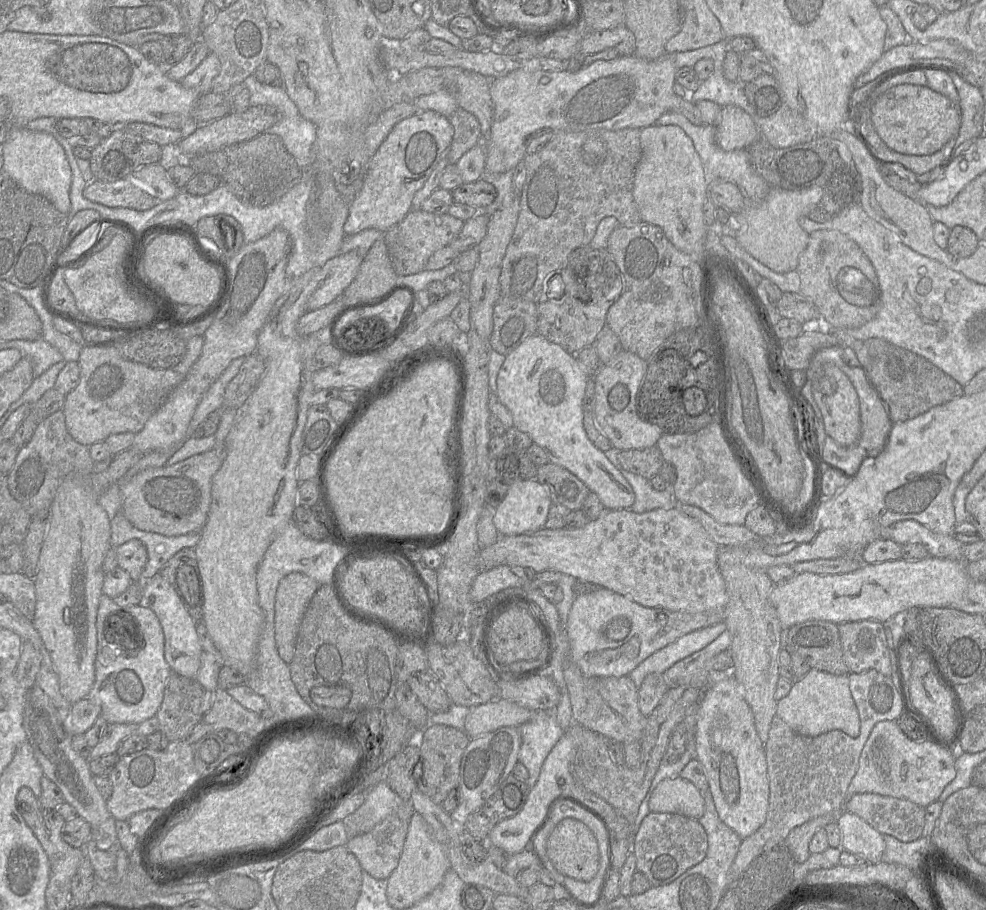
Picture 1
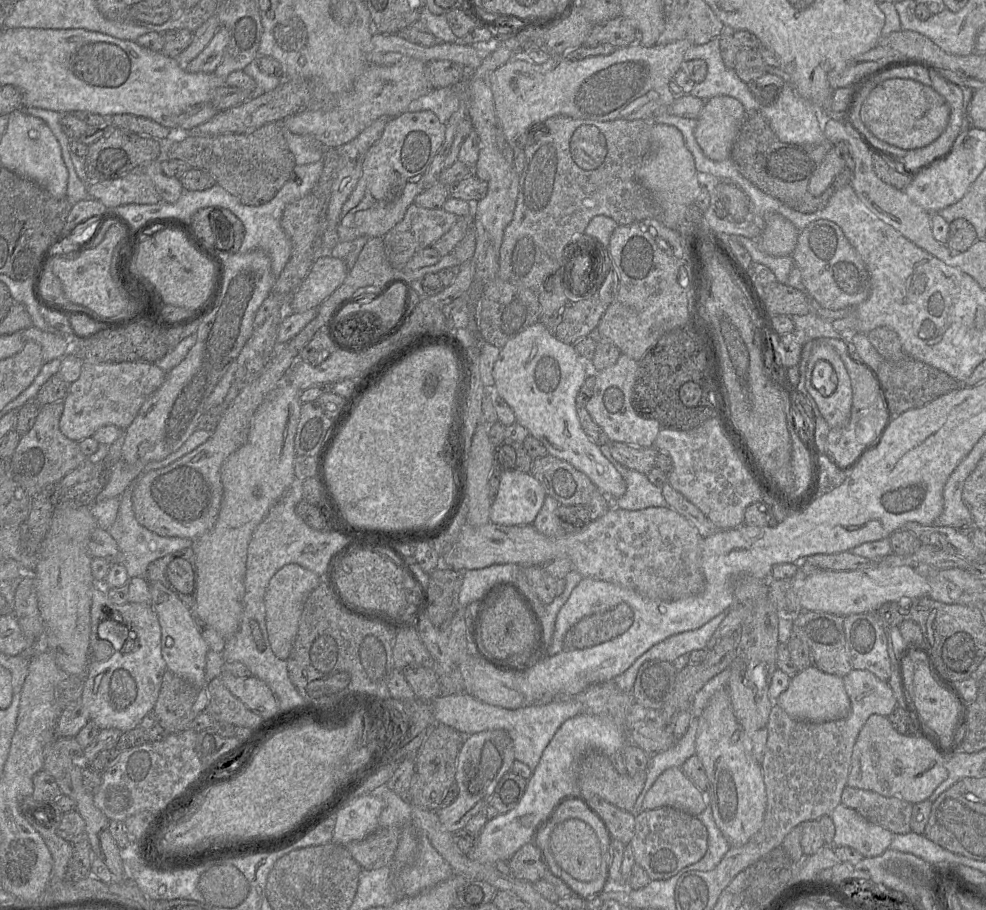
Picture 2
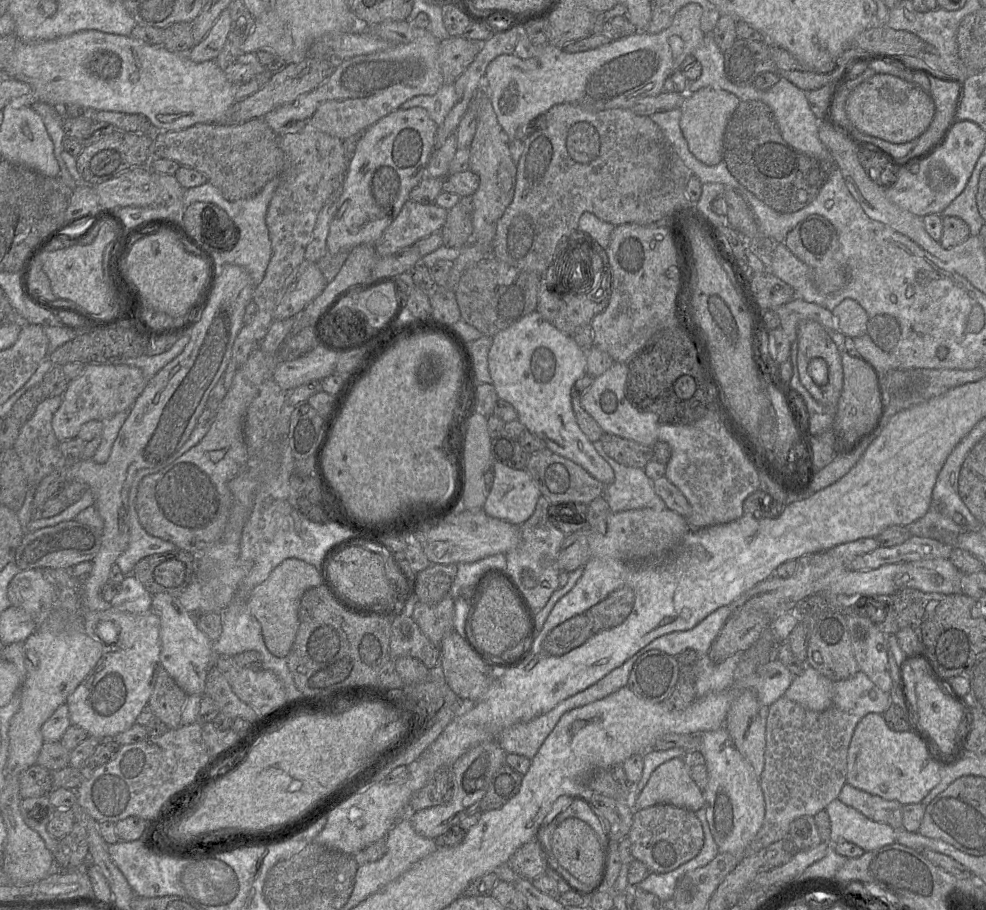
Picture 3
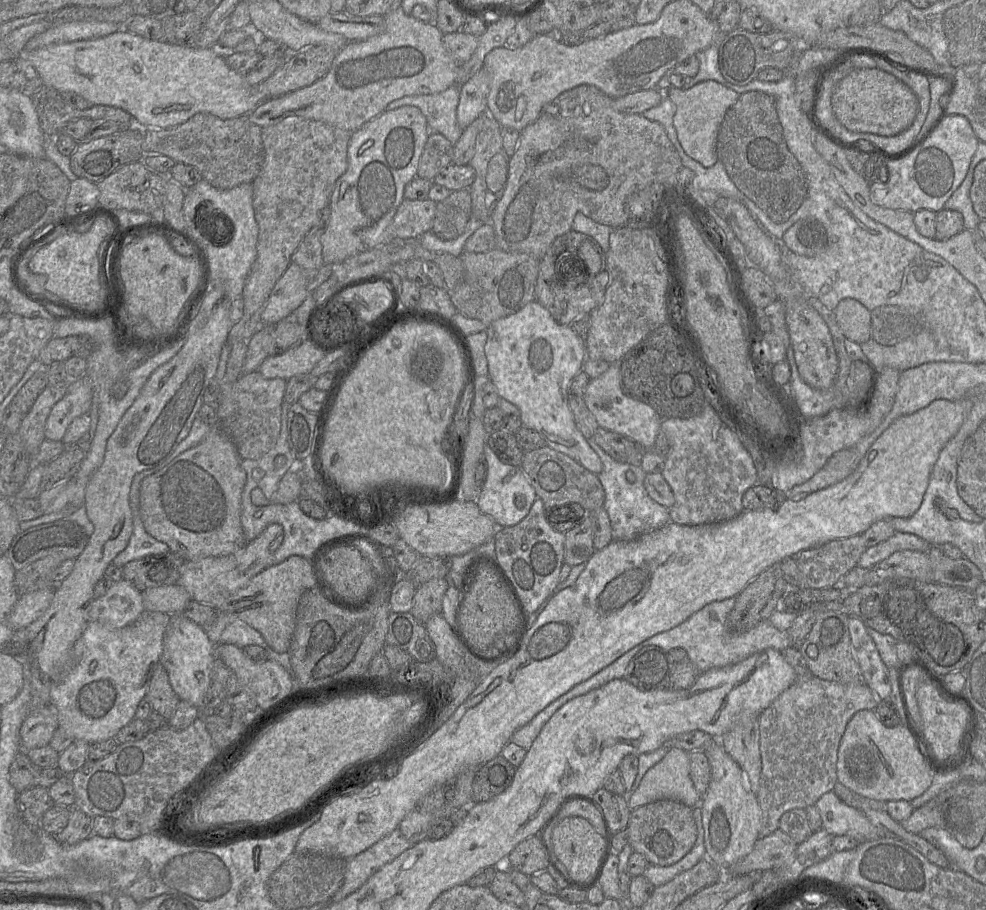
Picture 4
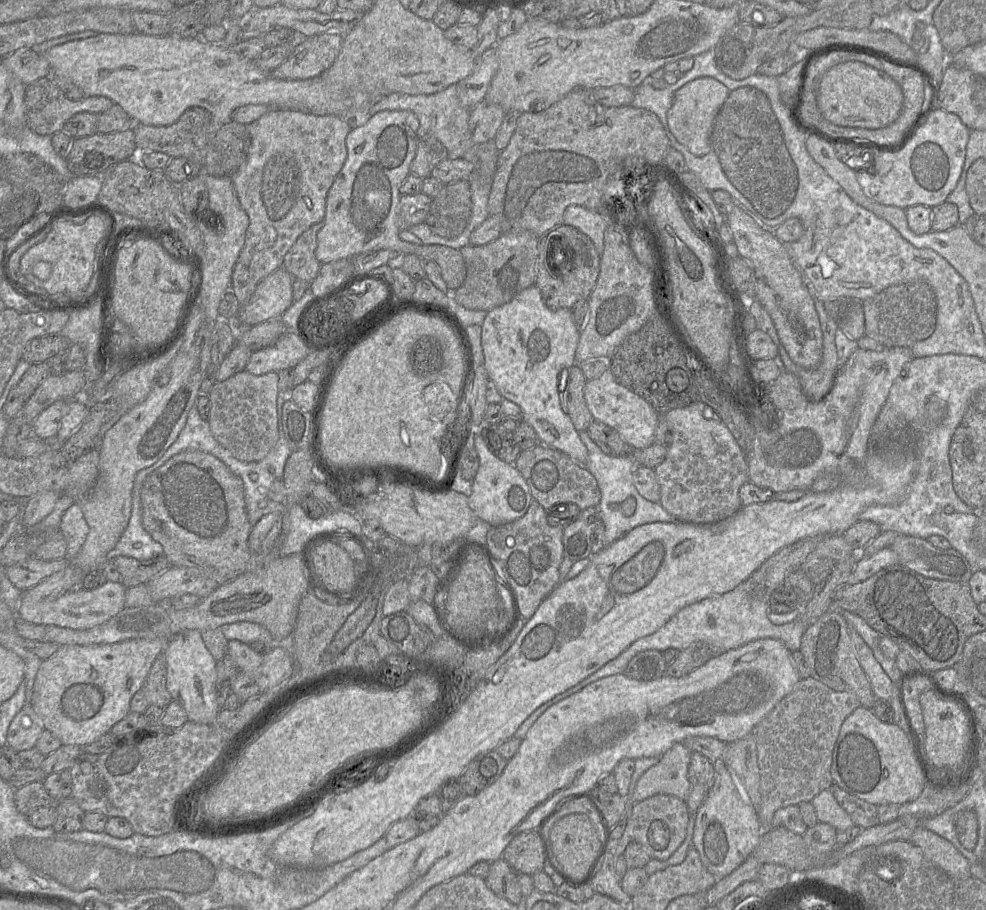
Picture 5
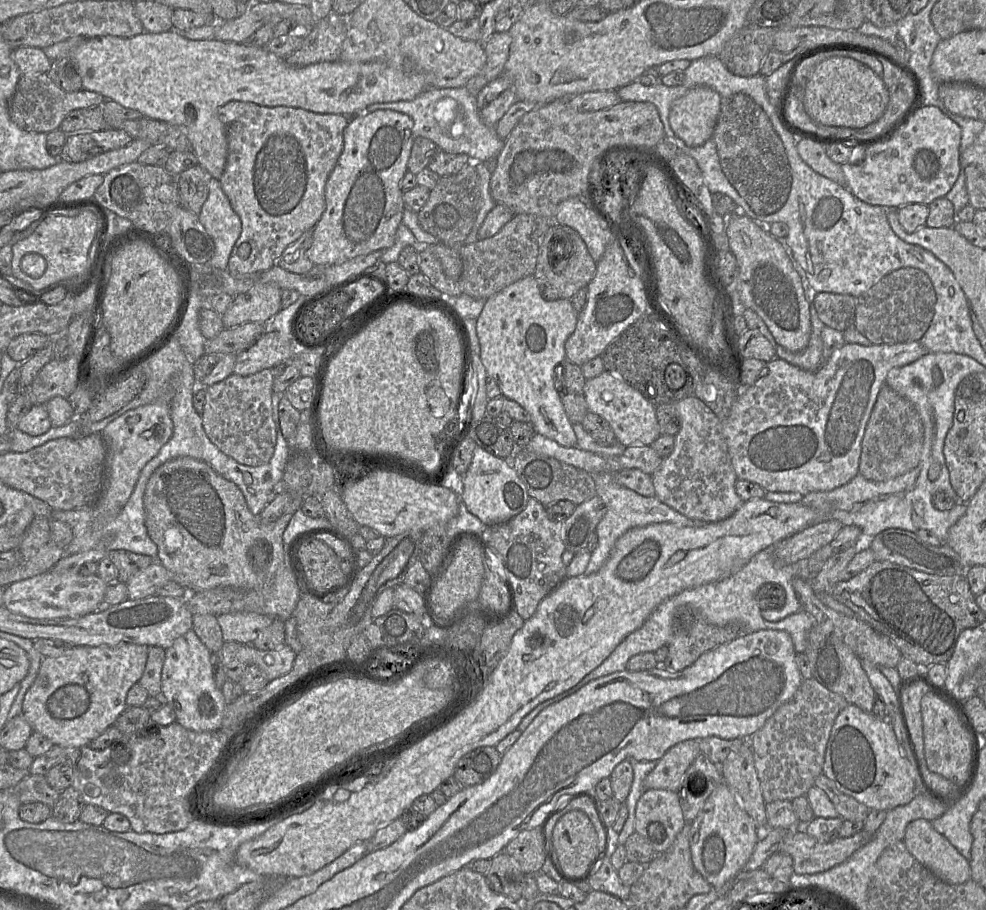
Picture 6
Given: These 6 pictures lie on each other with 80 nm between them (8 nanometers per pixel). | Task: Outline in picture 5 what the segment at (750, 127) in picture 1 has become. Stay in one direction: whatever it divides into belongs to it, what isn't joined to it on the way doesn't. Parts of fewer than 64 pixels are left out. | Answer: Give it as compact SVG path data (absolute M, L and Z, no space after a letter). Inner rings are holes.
M701 77L688 82L675 94L667 113L668 125L676 139L695 156L704 156L712 150L714 121L729 93L730 90L719 81Z

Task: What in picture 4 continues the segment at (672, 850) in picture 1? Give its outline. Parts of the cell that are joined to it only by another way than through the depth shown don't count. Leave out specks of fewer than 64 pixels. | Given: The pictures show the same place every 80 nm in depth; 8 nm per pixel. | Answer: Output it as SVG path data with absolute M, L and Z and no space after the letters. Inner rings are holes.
M669 799L640 806L630 813L628 836L632 850L642 854L649 864L673 865L681 860L696 842L697 827L693 818L693 808Z

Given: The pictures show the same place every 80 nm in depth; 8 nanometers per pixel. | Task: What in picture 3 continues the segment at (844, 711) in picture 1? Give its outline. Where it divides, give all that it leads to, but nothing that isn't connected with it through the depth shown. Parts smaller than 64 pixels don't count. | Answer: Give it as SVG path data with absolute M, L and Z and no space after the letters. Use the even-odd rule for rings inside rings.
M807 666L801 675L794 677L784 696L809 710L821 712L833 704L834 682Z

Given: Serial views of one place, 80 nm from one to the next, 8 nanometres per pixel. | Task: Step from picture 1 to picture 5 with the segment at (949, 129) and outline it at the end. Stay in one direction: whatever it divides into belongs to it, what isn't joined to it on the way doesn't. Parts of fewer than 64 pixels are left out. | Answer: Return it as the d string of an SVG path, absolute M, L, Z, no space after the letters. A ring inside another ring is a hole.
M848 61L829 69L821 78L817 92L817 107L824 122L837 126L838 131L853 128L878 129L893 123L903 106L901 87L886 73L862 62Z

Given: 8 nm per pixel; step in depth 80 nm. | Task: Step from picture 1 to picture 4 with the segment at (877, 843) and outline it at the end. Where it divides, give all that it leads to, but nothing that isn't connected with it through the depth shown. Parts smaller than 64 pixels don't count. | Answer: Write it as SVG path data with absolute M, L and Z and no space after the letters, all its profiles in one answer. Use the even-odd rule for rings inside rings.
M832 791L822 795L815 803L815 806L820 812L823 829L832 836L850 835L857 839L859 844L864 841L877 839L881 836L881 832L869 822L863 812L846 805Z

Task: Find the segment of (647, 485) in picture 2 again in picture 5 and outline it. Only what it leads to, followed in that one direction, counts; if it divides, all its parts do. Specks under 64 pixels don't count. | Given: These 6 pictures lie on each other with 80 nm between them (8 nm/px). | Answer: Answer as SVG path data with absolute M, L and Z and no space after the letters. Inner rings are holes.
M587 431L578 432L588 450L585 467L595 477L601 493L598 507L600 520L605 528L605 547L638 526L655 522L680 522L670 515L660 503L648 501L638 493L633 484L632 474L640 465L633 458L633 453L621 456L608 455L591 439Z

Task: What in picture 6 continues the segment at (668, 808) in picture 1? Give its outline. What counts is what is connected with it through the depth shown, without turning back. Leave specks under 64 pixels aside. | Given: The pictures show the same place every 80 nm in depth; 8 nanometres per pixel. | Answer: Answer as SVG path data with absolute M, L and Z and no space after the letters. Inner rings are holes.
M685 740L668 749L658 760L655 768L646 776L644 791L666 789L678 792L686 770L701 753L699 740Z

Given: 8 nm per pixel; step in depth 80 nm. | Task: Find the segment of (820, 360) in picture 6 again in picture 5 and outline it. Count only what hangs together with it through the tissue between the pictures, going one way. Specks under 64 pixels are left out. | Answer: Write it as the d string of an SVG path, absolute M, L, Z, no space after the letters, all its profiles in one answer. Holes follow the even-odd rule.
M814 298L814 306L818 314L819 322L821 325L821 330L823 333L823 353L822 353L822 359L820 363L815 368L812 368L812 369L805 369L792 361L786 349L783 347L783 345L780 342L779 336L777 334L777 330L774 326L774 323L770 315L768 314L768 312L765 310L765 308L762 305L761 305L761 314L758 314L758 317L760 318L760 325L765 330L768 331L773 342L777 345L778 350L779 350L779 357L780 357L781 362L783 363L784 368L787 371L793 373L799 379L799 382L801 384L804 394L810 400L820 401L831 390L832 385L834 383L834 379L840 367L840 359L839 359L836 344L835 344L835 334L838 329L838 321L832 319L828 315L824 307L824 302L821 301L819 298Z

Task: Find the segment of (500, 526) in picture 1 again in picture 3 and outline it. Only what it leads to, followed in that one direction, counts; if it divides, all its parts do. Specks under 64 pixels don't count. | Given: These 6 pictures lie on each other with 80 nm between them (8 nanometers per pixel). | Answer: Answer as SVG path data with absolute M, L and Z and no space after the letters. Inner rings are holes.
M494 460L494 481L483 505L490 517L520 526L533 514L542 495L526 469L513 469Z

